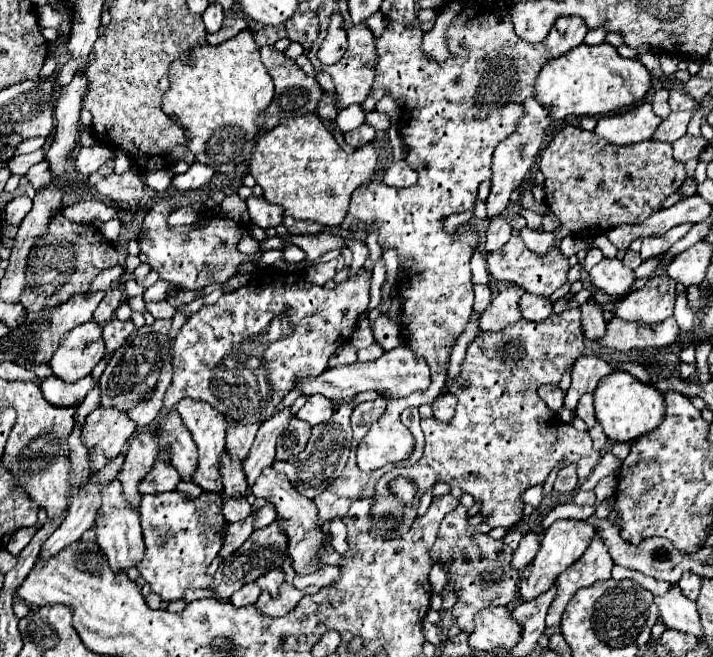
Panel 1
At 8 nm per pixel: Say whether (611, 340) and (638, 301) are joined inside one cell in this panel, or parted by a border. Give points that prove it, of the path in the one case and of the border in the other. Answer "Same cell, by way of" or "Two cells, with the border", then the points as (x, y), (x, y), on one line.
Two cells, with the border (615, 316), (626, 321), (637, 321), (646, 325), (661, 323), (672, 316)

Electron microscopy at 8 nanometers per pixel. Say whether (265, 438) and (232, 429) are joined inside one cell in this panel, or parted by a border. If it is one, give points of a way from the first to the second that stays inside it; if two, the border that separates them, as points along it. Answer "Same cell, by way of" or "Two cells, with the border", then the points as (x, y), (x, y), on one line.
Two cells, with the border (241, 461), (244, 461), (248, 453), (250, 453), (254, 439), (256, 439), (256, 433), (258, 433), (258, 429), (260, 429), (260, 425), (264, 421)

